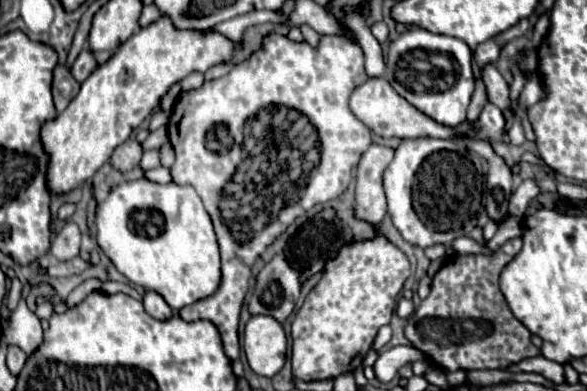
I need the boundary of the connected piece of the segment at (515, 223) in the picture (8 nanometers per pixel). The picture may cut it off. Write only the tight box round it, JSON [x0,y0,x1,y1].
[486,217,522,251]

